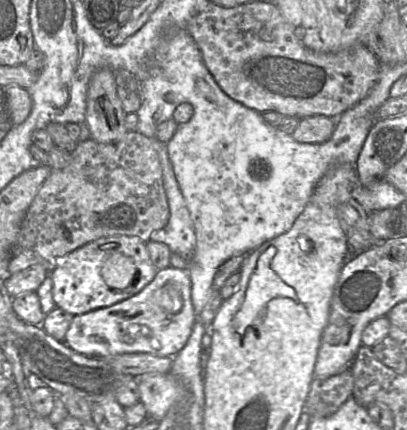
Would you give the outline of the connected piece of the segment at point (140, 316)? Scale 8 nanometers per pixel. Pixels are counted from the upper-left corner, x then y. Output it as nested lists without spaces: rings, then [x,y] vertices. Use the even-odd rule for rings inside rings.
[[[168,266],[158,270],[154,279],[132,297],[75,315],[63,342],[91,358],[138,352],[174,357],[186,345],[196,320],[188,270]]]

